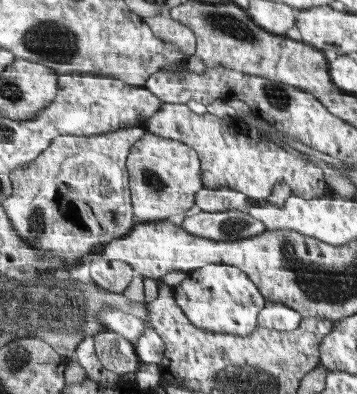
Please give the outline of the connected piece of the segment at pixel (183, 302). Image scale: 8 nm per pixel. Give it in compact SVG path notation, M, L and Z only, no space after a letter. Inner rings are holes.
M218 264L193 270L174 290L176 303L194 326L236 336L250 336L259 327L259 314L268 304L246 271L236 266Z

